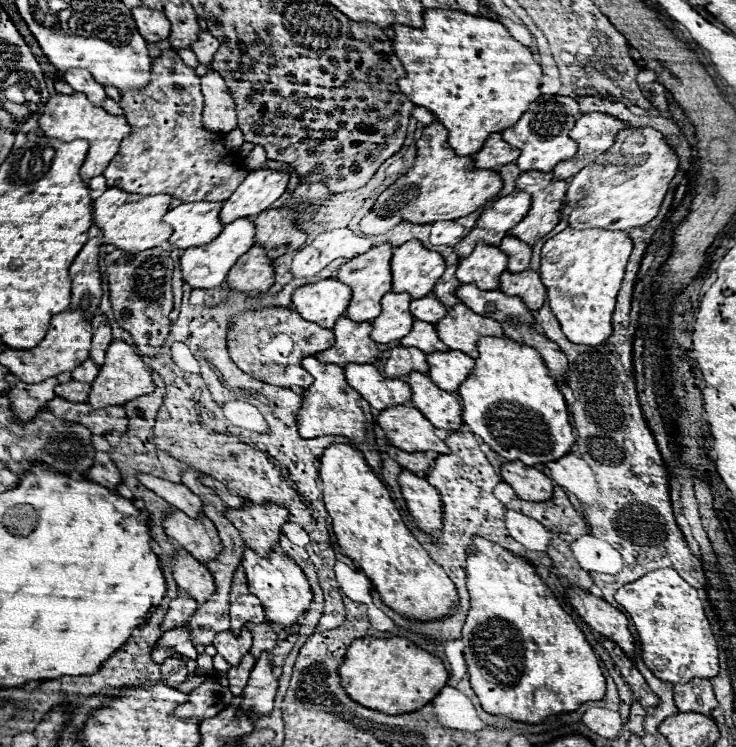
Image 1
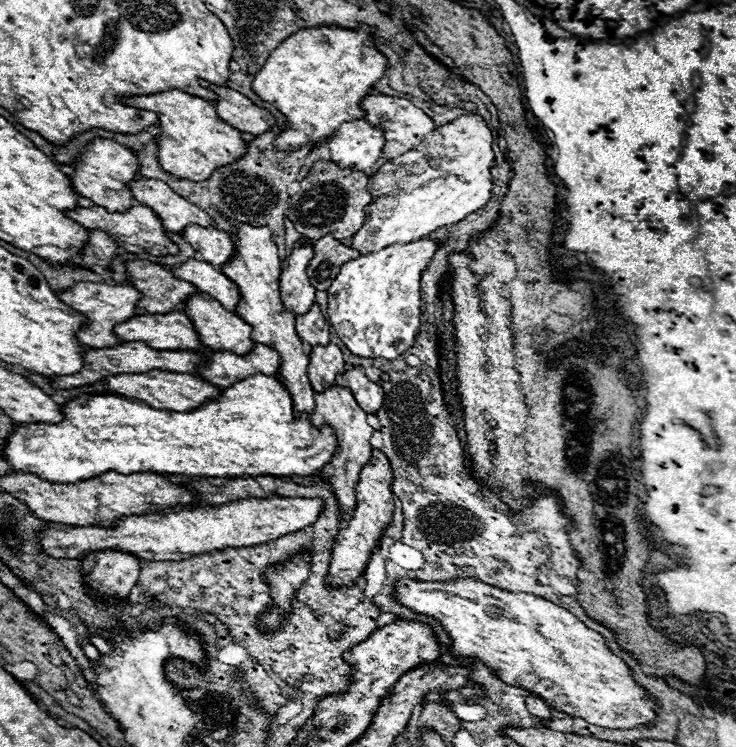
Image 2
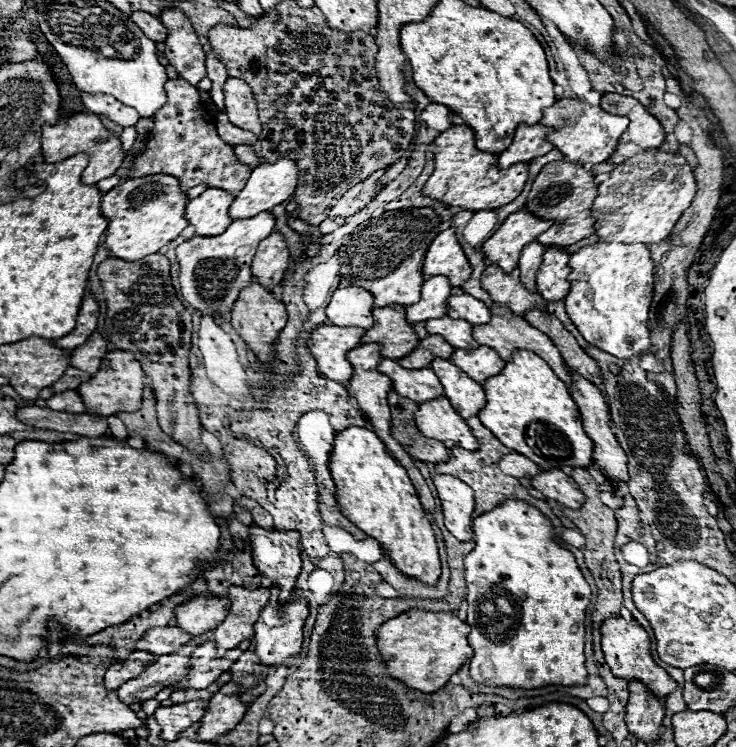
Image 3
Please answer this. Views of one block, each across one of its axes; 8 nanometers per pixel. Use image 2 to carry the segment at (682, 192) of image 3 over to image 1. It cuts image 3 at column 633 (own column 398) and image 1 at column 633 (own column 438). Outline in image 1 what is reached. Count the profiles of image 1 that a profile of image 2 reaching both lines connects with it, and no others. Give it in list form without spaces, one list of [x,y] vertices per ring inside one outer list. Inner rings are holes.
[[[634,126],[622,130],[608,152],[570,178],[566,190],[566,206],[572,206],[570,226],[628,232],[648,224],[658,214],[676,170],[678,158],[658,130]]]

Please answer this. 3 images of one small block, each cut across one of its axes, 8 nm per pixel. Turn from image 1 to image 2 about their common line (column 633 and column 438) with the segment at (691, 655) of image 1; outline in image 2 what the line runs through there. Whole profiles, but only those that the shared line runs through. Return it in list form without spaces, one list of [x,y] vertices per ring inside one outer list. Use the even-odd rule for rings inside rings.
[[[476,578],[452,582],[396,582],[398,600],[434,616],[452,638],[454,656],[480,658],[500,680],[526,688],[560,712],[604,728],[656,726],[658,704],[632,678],[630,666],[614,654],[602,634],[586,628],[570,610],[534,594],[508,592]]]

